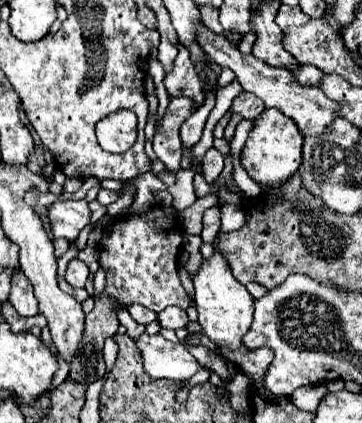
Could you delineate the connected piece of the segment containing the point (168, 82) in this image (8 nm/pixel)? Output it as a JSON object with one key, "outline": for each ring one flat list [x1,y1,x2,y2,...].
{"outline":[[183,45,179,47,179,55,175,59,175,67,171,71,171,75,167,75,163,79,165,89,171,97,191,97,195,101,195,105,203,105,203,87,201,87,201,79,195,73,195,67,189,59,189,51,183,49]]}

